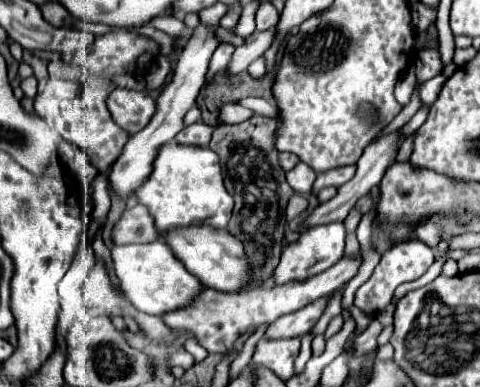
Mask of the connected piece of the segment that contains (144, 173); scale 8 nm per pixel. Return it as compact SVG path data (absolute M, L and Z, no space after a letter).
M197 26L193 38L185 44L183 52L177 58L173 76L169 78L169 82L163 86L159 98L155 100L157 110L151 118L151 122L139 130L137 134L133 134L129 138L129 142L125 144L121 156L117 158L117 162L113 164L111 170L111 186L115 190L115 194L119 198L129 198L137 186L141 186L149 174L151 174L151 166L153 166L153 158L157 156L159 146L163 146L165 142L173 140L177 136L177 132L181 132L183 128L183 116L187 114L189 108L195 106L195 98L201 90L201 86L205 84L205 74L207 74L207 66L215 52L215 48L219 46L217 38L215 38L215 28L207 28L207 26Z

